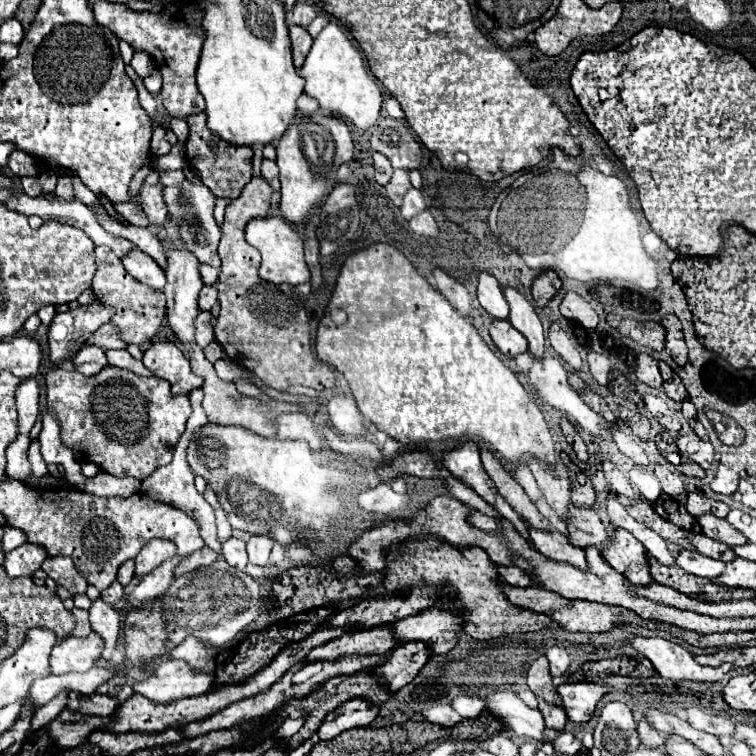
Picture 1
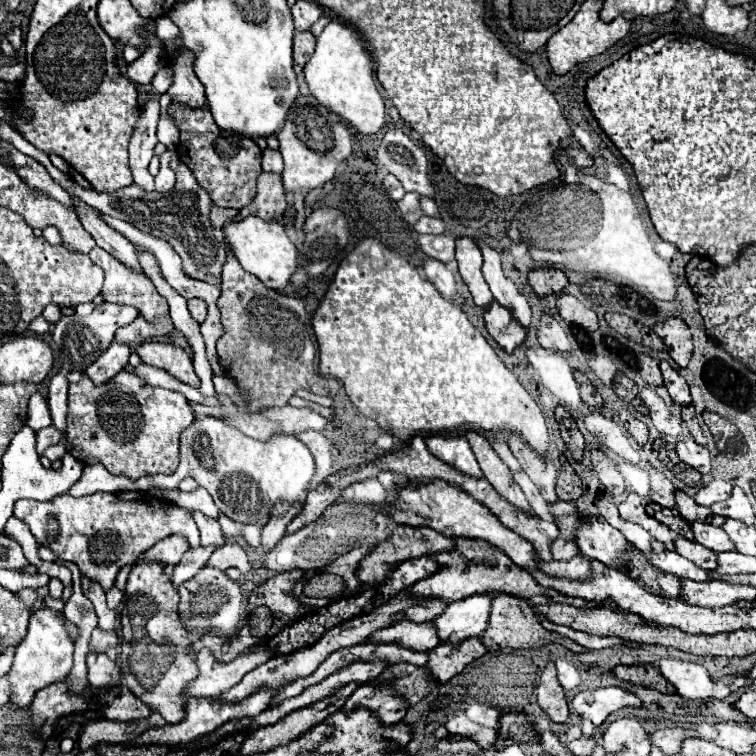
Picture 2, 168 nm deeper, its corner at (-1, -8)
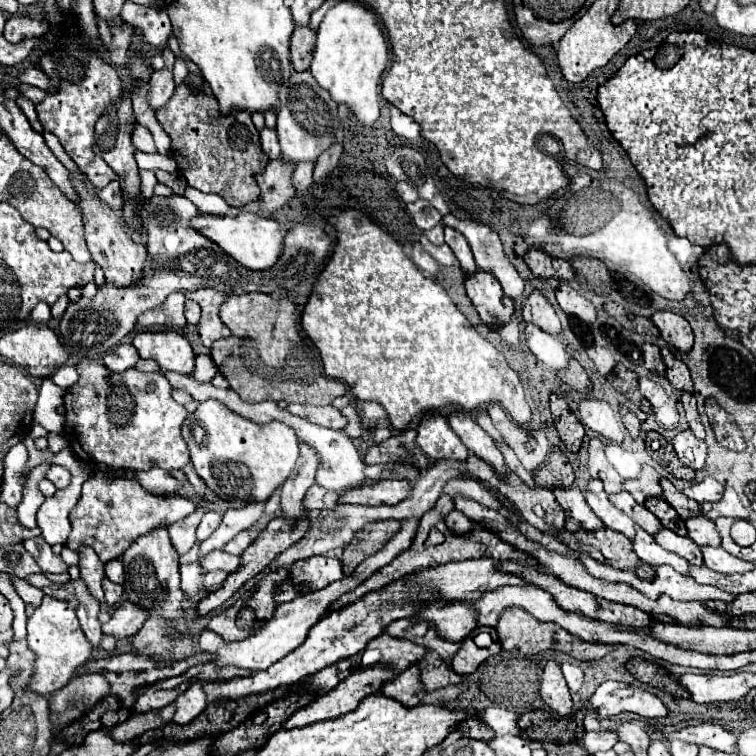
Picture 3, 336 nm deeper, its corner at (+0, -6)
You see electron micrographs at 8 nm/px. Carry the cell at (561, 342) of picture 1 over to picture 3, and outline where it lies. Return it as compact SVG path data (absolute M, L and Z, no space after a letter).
M533 290L525 298L523 318L525 318L525 322L539 324L549 334L559 334L561 332L561 322L559 322L559 316L555 314L555 308L549 304L549 300L539 290Z

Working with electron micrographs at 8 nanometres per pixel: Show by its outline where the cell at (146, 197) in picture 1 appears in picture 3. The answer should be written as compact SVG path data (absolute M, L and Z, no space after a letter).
M171 70L153 72L153 76L151 76L151 94L149 94L149 104L151 104L153 110L163 106L171 98L171 94L175 90L173 84L175 82L173 82L173 72Z

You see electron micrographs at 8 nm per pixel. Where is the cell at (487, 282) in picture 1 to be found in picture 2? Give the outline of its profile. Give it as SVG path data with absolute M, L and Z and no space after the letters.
M458 238L456 240L456 260L458 260L460 276L468 284L476 306L486 310L494 302L494 296L492 296L492 292L482 276L482 252L480 252L480 248L470 238Z

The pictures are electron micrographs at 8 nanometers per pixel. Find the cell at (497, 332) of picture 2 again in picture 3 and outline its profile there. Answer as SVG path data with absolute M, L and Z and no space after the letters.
M475 272L465 276L465 290L483 322L505 324L513 316L513 300L507 298L497 282L487 272Z

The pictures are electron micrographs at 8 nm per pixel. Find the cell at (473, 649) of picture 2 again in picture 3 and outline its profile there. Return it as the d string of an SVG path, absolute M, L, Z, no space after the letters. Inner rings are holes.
M477 626L477 628L461 642L461 650L459 650L459 654L453 656L451 668L453 668L457 674L471 674L471 672L475 672L489 656L495 656L495 654L499 654L499 652L501 652L501 646L499 646L499 638L497 638L497 634L495 634L495 628L481 628L481 626ZM481 632L491 634L491 638L493 638L493 644L491 644L491 646L479 648L479 646L473 642L473 638L475 638L477 634L481 634Z

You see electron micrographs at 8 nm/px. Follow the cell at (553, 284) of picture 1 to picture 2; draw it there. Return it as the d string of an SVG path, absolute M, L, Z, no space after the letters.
M538 268L528 274L528 282L534 288L534 292L540 298L544 298L548 294L562 292L568 284L568 278L564 276L564 272L560 272L556 268Z

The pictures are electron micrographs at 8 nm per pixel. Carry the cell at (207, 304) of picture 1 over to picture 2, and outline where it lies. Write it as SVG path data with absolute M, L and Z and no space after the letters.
M190 298L190 300L188 300L188 310L190 310L192 318L194 318L198 324L202 324L202 322L206 320L208 310L206 310L206 302L204 302L204 300L200 300L200 298Z

